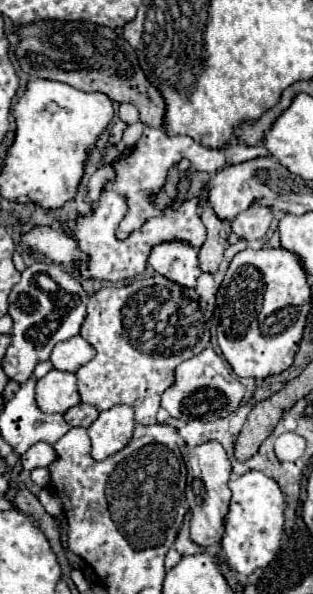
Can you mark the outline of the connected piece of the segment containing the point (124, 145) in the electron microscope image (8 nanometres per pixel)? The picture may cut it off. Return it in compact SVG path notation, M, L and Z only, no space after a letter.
M141 121L127 125L127 129L125 129L125 133L123 133L123 139L121 139L121 143L117 145L117 147L119 147L119 151L125 151L125 149L133 147L133 143L135 143L135 141L141 137L143 127L145 127L145 125L143 125Z

